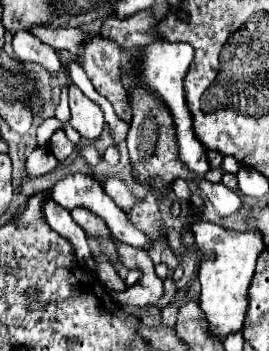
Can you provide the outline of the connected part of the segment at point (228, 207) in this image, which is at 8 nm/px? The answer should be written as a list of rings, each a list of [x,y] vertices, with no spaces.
[[[197,178],[195,184],[207,196],[207,200],[213,204],[213,208],[217,210],[219,216],[231,216],[231,214],[243,210],[243,200],[235,190],[229,190],[223,184],[205,182],[201,178]]]

